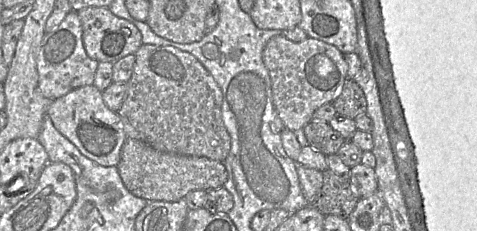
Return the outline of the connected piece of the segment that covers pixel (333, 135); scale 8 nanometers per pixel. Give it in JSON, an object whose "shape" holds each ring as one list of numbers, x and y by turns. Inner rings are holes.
{"shape":[[311,120,303,128,308,145,325,156,337,154,346,140,328,122]]}

